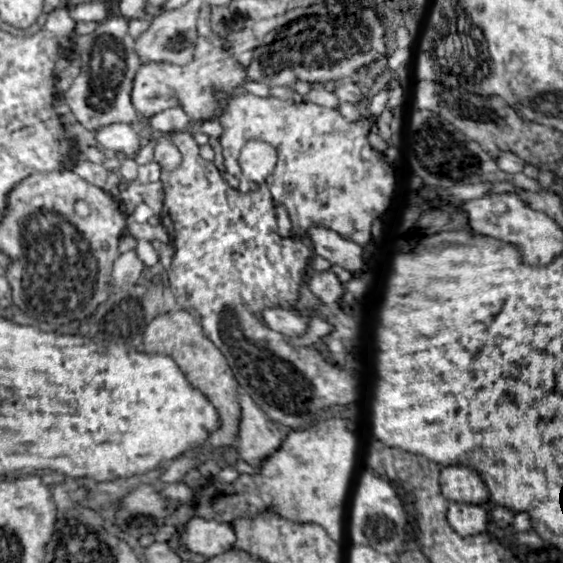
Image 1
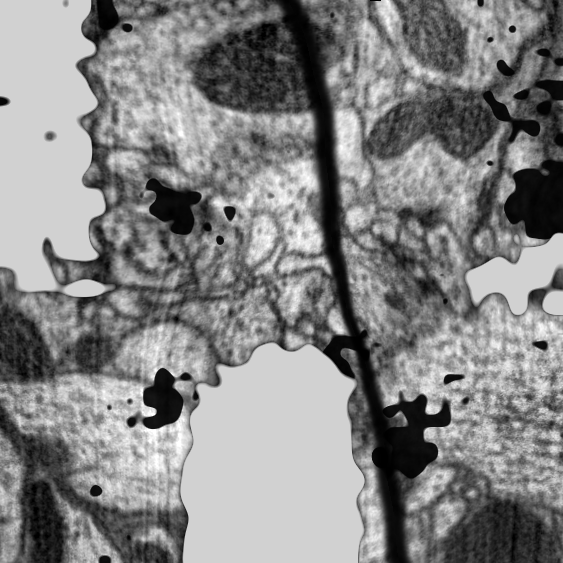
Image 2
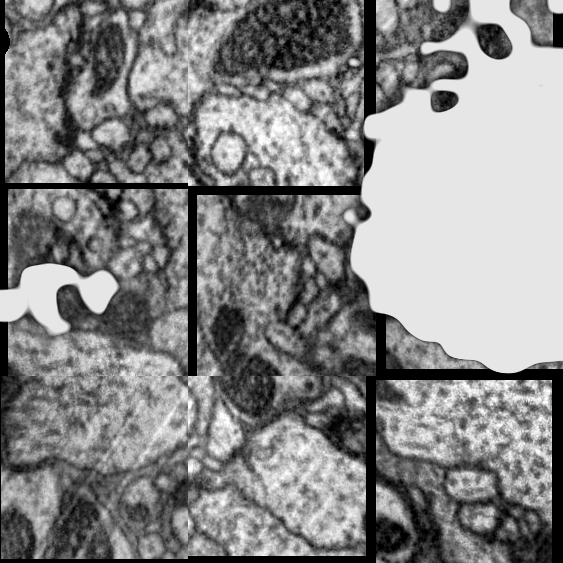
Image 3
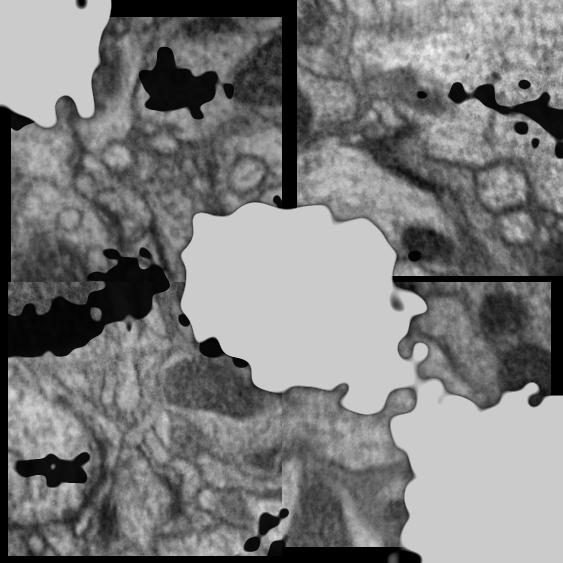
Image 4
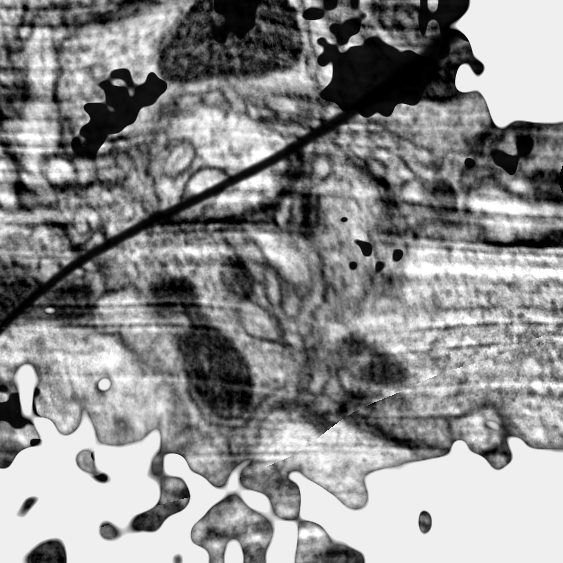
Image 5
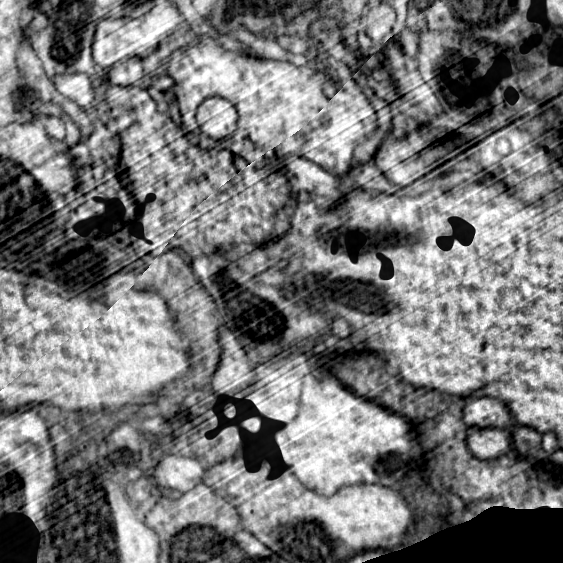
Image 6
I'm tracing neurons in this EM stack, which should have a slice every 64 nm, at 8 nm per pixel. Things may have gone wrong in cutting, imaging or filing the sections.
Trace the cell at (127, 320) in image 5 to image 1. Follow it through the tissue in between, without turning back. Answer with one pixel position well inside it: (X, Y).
(176, 332)

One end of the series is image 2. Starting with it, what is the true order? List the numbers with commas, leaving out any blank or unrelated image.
2, 5, 4, 3, 1, 6

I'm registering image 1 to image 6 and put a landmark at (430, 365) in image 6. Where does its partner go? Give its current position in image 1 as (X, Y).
(404, 428)

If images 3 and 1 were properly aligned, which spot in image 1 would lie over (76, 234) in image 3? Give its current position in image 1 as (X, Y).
(92, 237)

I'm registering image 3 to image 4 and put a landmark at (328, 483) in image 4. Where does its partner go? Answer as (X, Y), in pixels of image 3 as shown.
(83, 485)

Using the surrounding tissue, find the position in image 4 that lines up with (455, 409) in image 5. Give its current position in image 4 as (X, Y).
(480, 158)

